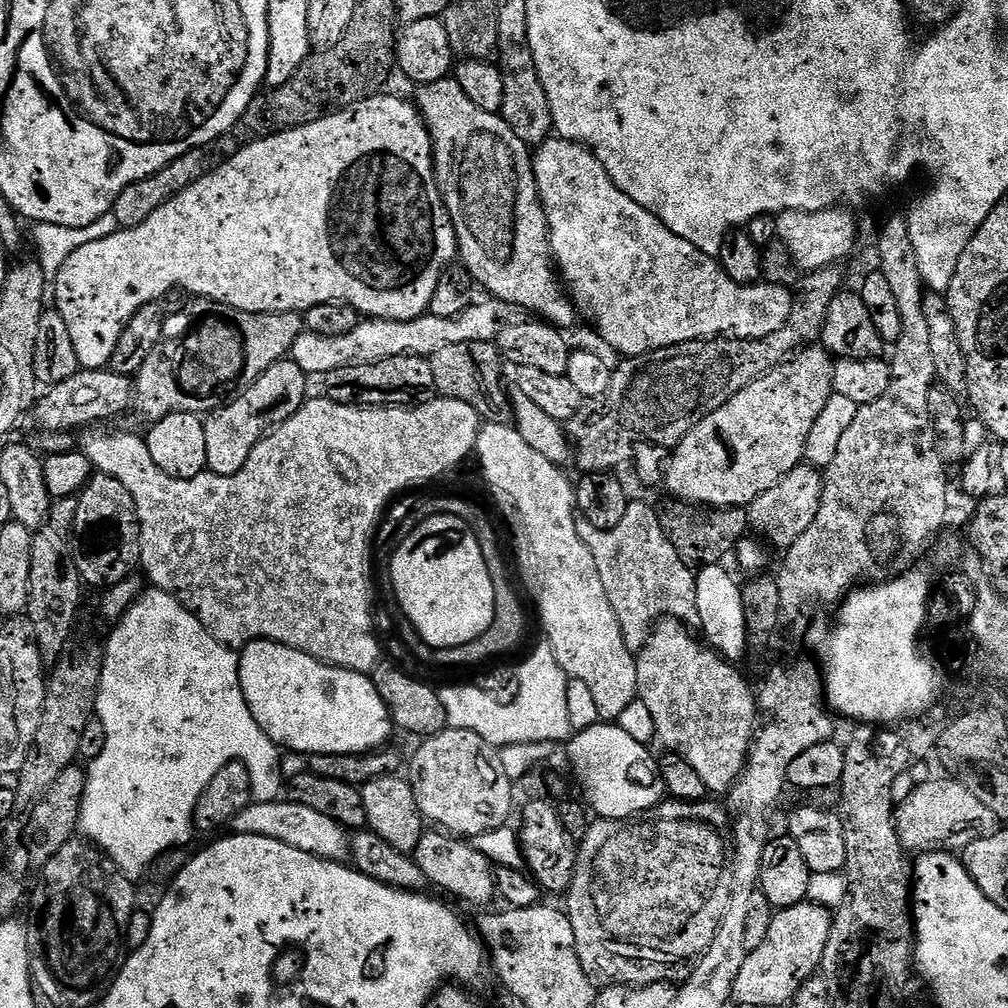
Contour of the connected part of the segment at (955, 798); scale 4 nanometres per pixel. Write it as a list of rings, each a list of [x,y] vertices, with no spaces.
[[[928,780],[925,784],[920,784],[904,801],[897,803],[894,808],[894,821],[896,834],[900,839],[900,844],[909,853],[923,854],[925,852],[950,852],[959,853],[970,842],[981,840],[987,836],[992,836],[998,831],[998,821],[982,802],[973,794],[971,787],[967,783],[959,784],[956,780]]]

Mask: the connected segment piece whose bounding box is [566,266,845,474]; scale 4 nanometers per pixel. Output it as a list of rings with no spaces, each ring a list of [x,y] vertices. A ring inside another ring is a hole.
[[[839,267],[820,268],[816,272],[809,272],[803,278],[800,289],[795,289],[792,297],[790,316],[774,334],[766,334],[766,338],[757,340],[691,340],[682,342],[678,346],[659,348],[647,352],[644,356],[629,356],[621,359],[617,368],[611,369],[612,377],[608,392],[599,402],[591,406],[581,407],[573,420],[567,421],[566,435],[574,449],[574,464],[584,474],[593,472],[612,472],[616,467],[633,455],[633,449],[638,444],[652,444],[657,446],[675,446],[680,439],[702,418],[706,418],[714,410],[718,410],[738,390],[750,386],[758,378],[772,372],[779,364],[784,363],[801,348],[820,340],[820,328],[826,318],[826,310],[830,310],[830,302],[845,287],[844,276]]]

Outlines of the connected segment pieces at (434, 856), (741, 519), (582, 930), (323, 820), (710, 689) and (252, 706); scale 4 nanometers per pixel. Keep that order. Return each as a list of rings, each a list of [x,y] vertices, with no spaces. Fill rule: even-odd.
[[[440,830],[425,831],[414,853],[416,865],[426,874],[429,885],[457,896],[464,904],[488,904],[497,895],[493,865],[487,856],[465,839]],[[436,831],[436,832],[432,832]]]
[[[675,498],[669,501],[669,504],[659,505],[660,526],[685,564],[689,566],[720,564],[723,556],[727,552],[729,555],[736,545],[745,539],[748,518],[744,508],[710,508]],[[700,548],[704,548],[704,556],[700,556]]]
[[[668,798],[643,818],[596,818],[588,833],[578,840],[576,868],[566,893],[566,911],[574,930],[576,953],[589,973],[601,972],[616,986],[683,982],[688,979],[690,966],[714,942],[714,934],[724,917],[724,904],[720,900],[720,883],[726,880],[724,840],[708,825],[712,820],[710,809],[704,808],[692,816],[688,808],[691,807],[685,801]]]
[[[253,802],[232,819],[230,828],[236,834],[274,838],[278,842],[284,842],[286,846],[294,846],[298,850],[309,852],[319,860],[344,862],[350,856],[349,833],[330,818],[326,818],[326,814],[318,814],[318,810],[310,810],[310,806],[291,802],[266,802],[265,804]]]
[[[664,618],[648,633],[644,647],[635,653],[636,694],[654,718],[656,740],[664,743],[669,753],[681,756],[690,766],[694,766],[694,774],[702,778],[709,793],[724,794],[744,771],[748,749],[758,728],[758,700],[754,688],[744,681],[735,663],[709,650],[684,628],[687,627],[681,621]]]
[[[252,640],[245,644],[238,652],[240,658],[240,690],[244,695],[244,702],[254,722],[273,740],[281,749],[289,753],[307,754],[314,756],[359,756],[361,754],[372,754],[385,747],[389,743],[388,735],[394,732],[392,716],[388,712],[388,707],[382,702],[382,698],[376,689],[375,679],[371,675],[362,672],[351,672],[349,668],[335,668],[332,664],[323,664],[313,656],[302,654],[302,650],[294,650],[290,646],[275,644],[269,640]]]

